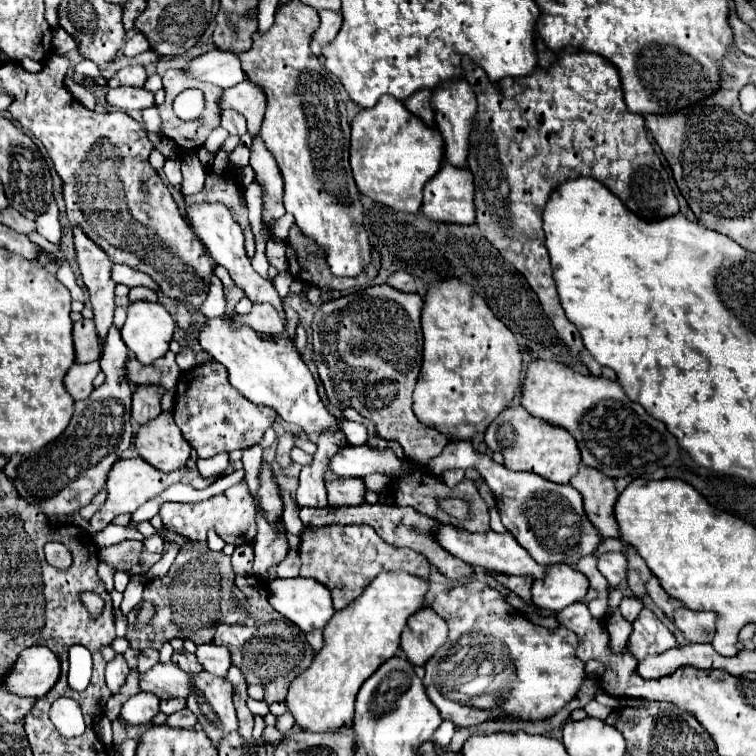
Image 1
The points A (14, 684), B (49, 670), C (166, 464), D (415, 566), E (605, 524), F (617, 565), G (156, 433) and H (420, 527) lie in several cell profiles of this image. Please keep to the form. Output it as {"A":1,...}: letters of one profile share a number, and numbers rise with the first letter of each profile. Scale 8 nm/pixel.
{"A":1,"B":1,"C":2,"D":3,"E":4,"F":5,"G":2,"H":6}

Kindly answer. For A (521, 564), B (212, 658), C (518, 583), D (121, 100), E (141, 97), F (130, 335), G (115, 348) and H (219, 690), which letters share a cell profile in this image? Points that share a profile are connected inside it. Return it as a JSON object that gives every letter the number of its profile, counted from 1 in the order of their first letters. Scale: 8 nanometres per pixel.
{"A":1,"B":2,"C":3,"D":4,"E":4,"F":5,"G":6,"H":7}

